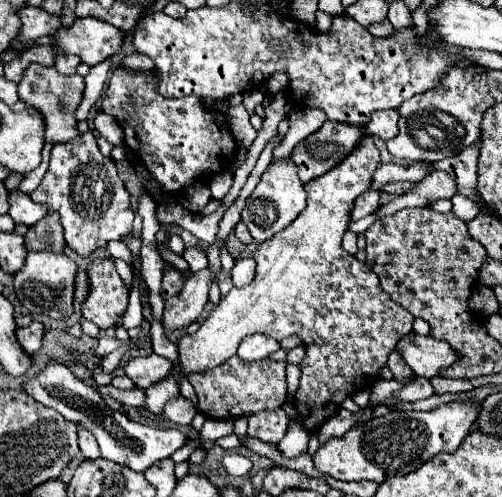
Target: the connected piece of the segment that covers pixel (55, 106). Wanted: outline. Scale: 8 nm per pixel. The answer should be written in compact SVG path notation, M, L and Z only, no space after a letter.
M39 64L29 66L29 72L25 72L21 86L19 86L19 98L35 108L43 120L45 120L45 142L59 144L59 142L71 142L81 132L77 130L77 118L75 112L83 100L83 90L85 90L85 80L79 74L73 76L61 76L55 68L45 68Z

